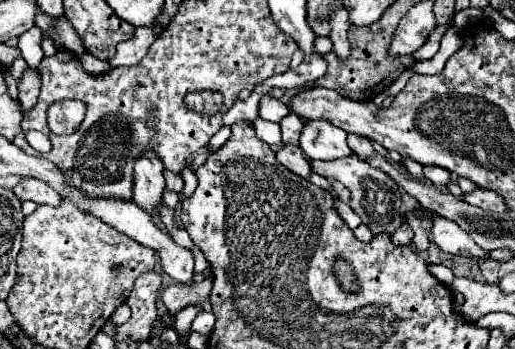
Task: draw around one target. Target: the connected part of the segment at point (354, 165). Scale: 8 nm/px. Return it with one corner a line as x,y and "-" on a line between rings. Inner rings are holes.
354,153
346,159
340,161
330,161
330,163
312,163
312,171
324,177
334,177
338,181
342,181
348,191
350,191
350,207
352,211
362,219
362,223
372,231
372,235
392,235
402,223
404,223
404,215
402,215
402,191
398,189
398,185
382,175
382,171
374,169
374,167
366,167
366,163
362,163

